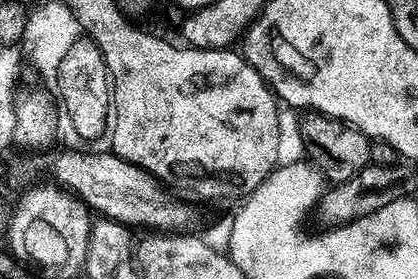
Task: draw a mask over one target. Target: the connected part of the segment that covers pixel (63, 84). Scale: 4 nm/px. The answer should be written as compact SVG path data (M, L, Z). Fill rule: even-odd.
M90 39L77 40L62 59L58 71L59 97L71 120L71 129L83 141L95 141L106 134L113 116L111 107L111 74L101 51Z

